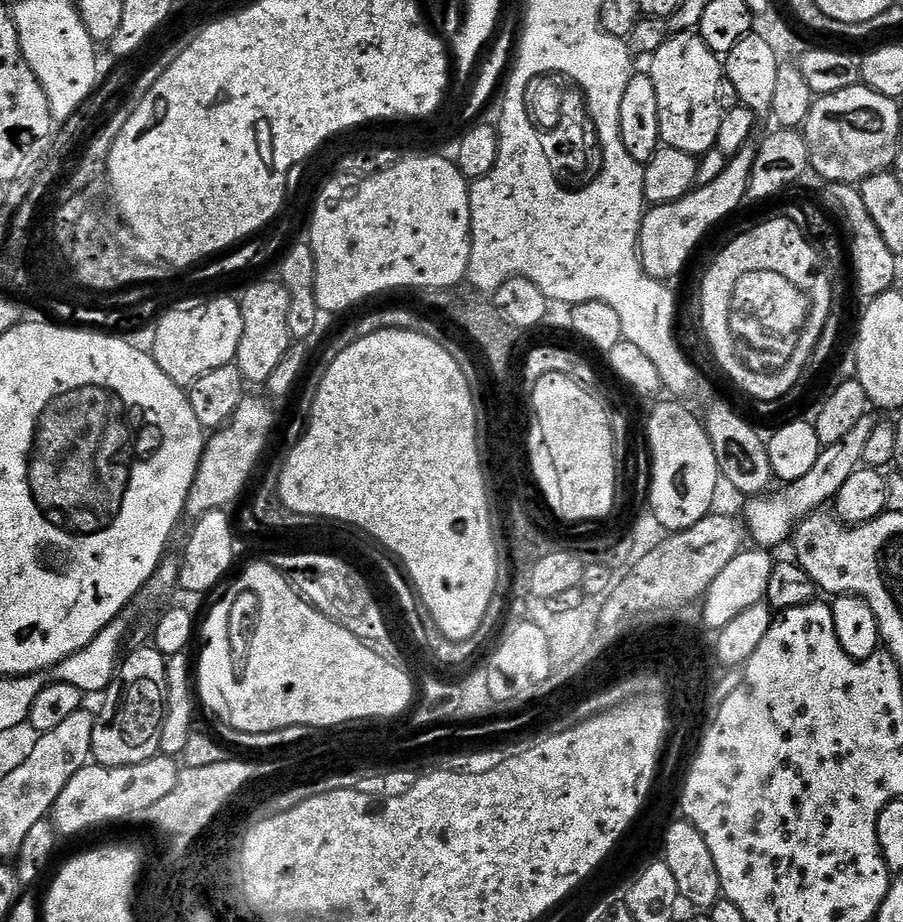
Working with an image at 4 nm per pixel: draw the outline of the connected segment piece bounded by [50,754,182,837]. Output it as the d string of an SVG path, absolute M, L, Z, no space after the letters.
M157 754L151 756L146 762L135 764L134 766L122 766L121 768L104 768L101 764L92 762L87 768L78 770L70 782L66 782L66 790L58 794L58 802L53 806L50 813L50 820L55 825L57 833L61 837L76 836L79 832L88 832L91 828L96 828L99 824L108 824L111 820L128 820L131 816L139 817L154 802L166 798L174 786L178 786L182 768L171 756Z

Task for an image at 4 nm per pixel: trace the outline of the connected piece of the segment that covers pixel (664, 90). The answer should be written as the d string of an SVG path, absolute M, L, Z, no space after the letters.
M695 31L678 32L669 35L668 39L658 46L658 50L650 56L652 65L646 68L646 73L654 82L654 98L658 102L658 126L660 127L660 142L665 148L683 150L694 157L702 157L716 146L718 126L722 115L718 104L718 90L725 83L725 69L717 53L706 46L704 39Z

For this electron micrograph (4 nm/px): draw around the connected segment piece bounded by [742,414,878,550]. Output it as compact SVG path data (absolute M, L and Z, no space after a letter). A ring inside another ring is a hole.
M869 414L863 416L842 438L842 442L821 447L818 462L814 462L814 467L806 474L806 478L798 478L793 484L784 484L777 487L771 494L761 494L751 497L748 504L742 511L742 519L746 525L747 535L750 537L757 549L776 550L779 544L784 544L793 539L794 533L800 524L807 520L809 516L819 513L824 503L835 501L838 490L842 490L842 485L850 474L854 474L857 468L864 464L866 454L866 442L870 442L870 434L874 434L878 423L877 417ZM776 492L776 493L775 493ZM773 495L773 496L772 496Z

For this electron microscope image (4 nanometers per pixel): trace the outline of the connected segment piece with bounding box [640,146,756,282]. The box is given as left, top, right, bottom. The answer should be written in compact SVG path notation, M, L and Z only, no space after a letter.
M755 147L743 148L737 156L729 159L726 170L722 170L710 186L699 186L680 200L657 204L645 211L640 227L640 261L648 274L655 280L671 281L671 276L678 275L687 266L700 239L715 224L722 223L740 203L745 203L755 157Z

